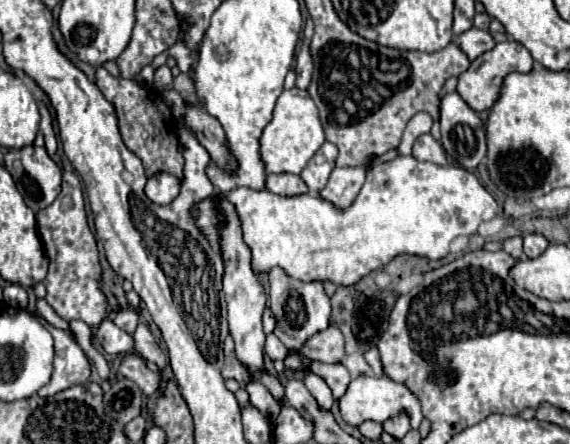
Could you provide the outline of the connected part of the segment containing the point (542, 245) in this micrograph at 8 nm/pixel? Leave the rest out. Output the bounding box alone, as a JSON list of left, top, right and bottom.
[524,233,548,259]

